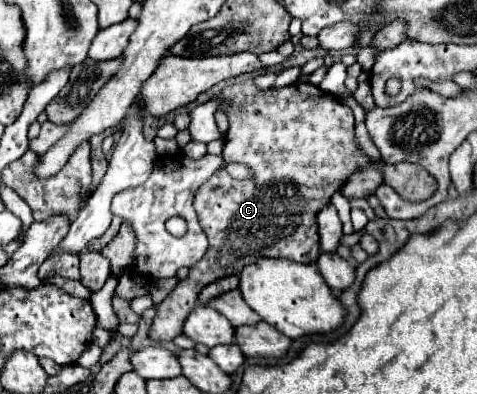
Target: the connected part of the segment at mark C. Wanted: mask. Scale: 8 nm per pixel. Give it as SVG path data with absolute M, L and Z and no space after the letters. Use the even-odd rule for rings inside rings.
M244 80L242 84L226 88L220 96L228 96L232 100L232 106L224 110L230 128L226 132L222 158L226 164L248 164L250 170L256 172L256 176L252 180L238 182L224 168L220 168L220 172L216 172L212 178L208 178L208 182L198 188L194 196L194 208L206 236L210 238L210 246L204 258L190 268L190 276L186 280L180 280L172 294L156 306L156 318L150 328L150 338L162 344L182 334L184 320L196 306L198 294L204 286L224 276L240 274L244 266L256 262L258 258L288 258L294 262L314 262L320 256L316 212L320 212L320 208L330 202L332 192L338 192L356 170L370 164L370 158L358 148L352 110L334 96L322 92L318 86L312 86L308 82L296 82L286 88L258 90L252 80Z

